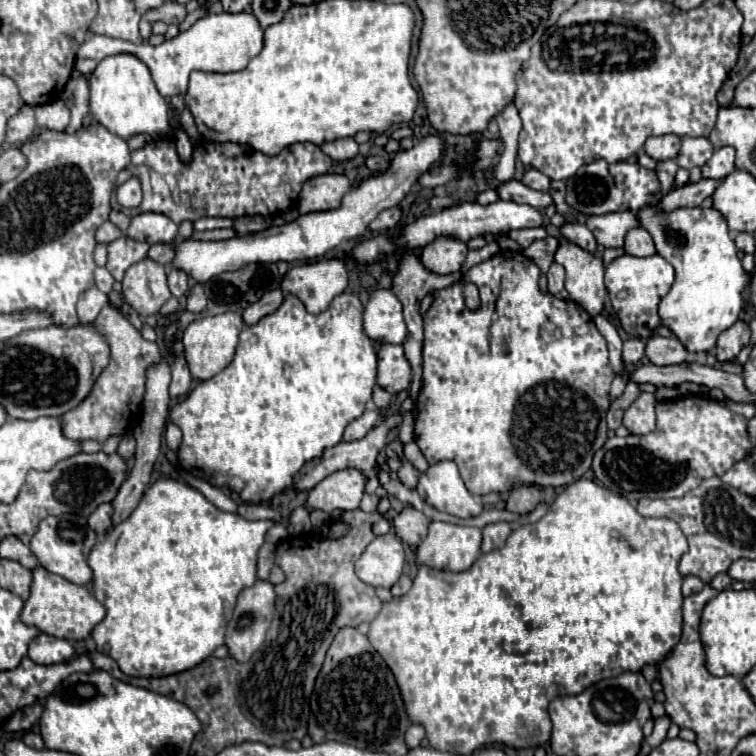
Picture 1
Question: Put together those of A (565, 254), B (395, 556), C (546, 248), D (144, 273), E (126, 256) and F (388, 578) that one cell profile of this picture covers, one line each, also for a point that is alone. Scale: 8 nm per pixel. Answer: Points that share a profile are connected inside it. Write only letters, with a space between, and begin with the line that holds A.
A
B F
C
D
E

